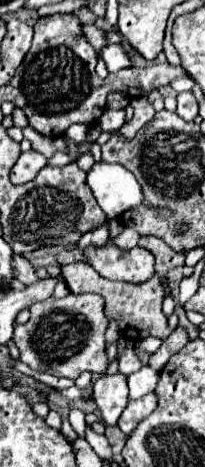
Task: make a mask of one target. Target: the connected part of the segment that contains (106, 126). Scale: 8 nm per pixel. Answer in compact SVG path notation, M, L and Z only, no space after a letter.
M105 110L101 116L101 130L105 132L115 132L123 126L125 122L125 110Z

